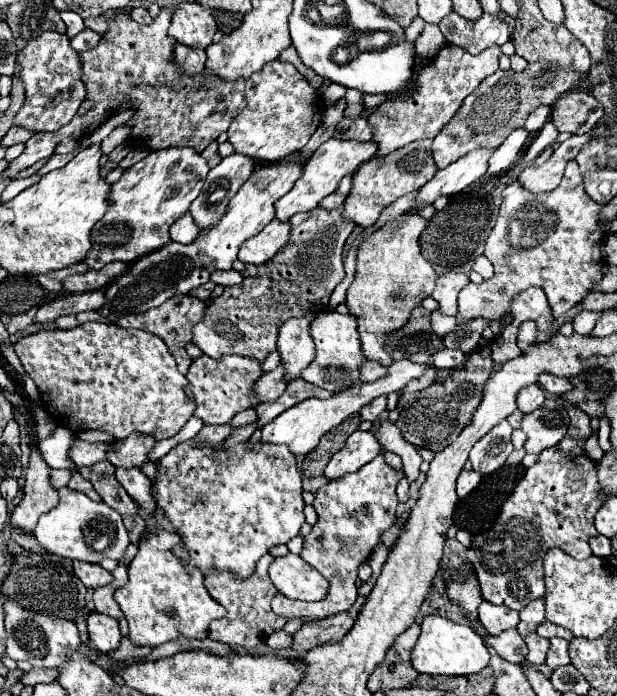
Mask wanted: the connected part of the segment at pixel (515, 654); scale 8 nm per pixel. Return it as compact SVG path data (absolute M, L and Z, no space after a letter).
M507 629L497 637L487 637L485 645L497 651L497 655L503 657L505 661L517 665L521 665L527 655L527 645L523 643L523 637L517 633L517 629Z

